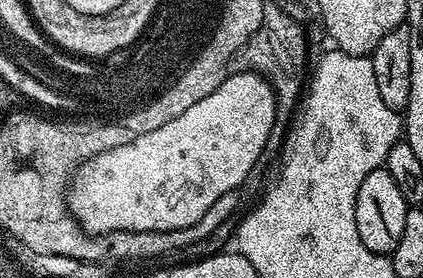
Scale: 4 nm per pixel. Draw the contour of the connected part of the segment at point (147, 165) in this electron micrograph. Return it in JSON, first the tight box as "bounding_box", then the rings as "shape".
{"bounding_box":[66,70,278,237],"shape":[[[241,70],[233,76],[227,75],[224,82],[220,82],[219,88],[213,90],[207,97],[201,98],[200,102],[196,102],[196,106],[191,106],[189,110],[184,110],[184,114],[180,114],[180,118],[172,118],[172,122],[164,122],[164,126],[160,126],[157,130],[151,132],[139,132],[131,139],[129,144],[124,146],[116,146],[107,152],[101,152],[86,160],[78,167],[78,171],[70,177],[68,187],[66,189],[66,207],[70,209],[71,216],[77,221],[79,227],[92,236],[102,237],[108,232],[170,232],[188,228],[194,223],[200,222],[200,218],[204,217],[208,208],[212,206],[218,198],[223,197],[228,191],[239,189],[251,170],[256,160],[261,157],[262,152],[267,151],[270,141],[270,131],[274,125],[276,118],[276,110],[278,102],[274,98],[274,88],[270,83],[259,76],[258,73],[249,70]]]}

